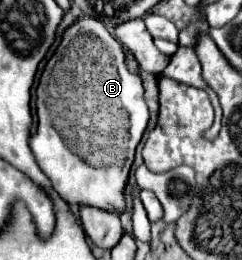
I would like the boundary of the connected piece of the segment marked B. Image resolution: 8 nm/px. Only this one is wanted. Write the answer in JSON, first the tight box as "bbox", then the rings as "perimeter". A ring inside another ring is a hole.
{"bbox":[30,17,148,213],"perimeter":[[[80,17],[76,19],[62,35],[62,41],[58,45],[58,49],[54,51],[54,55],[50,57],[50,61],[46,63],[44,71],[42,71],[42,77],[40,77],[40,83],[36,87],[36,115],[38,115],[38,129],[36,133],[30,135],[30,149],[34,153],[34,159],[38,163],[38,167],[42,169],[42,173],[50,179],[52,183],[52,189],[64,197],[68,203],[90,203],[94,207],[100,207],[100,209],[116,209],[118,213],[124,211],[124,197],[122,197],[122,191],[124,191],[124,185],[126,185],[126,179],[128,179],[128,171],[130,171],[130,165],[134,161],[134,151],[136,151],[136,145],[140,143],[142,139],[142,133],[146,131],[148,127],[148,107],[144,103],[144,87],[142,87],[142,81],[140,77],[132,75],[130,71],[126,71],[126,63],[124,63],[124,51],[122,51],[122,45],[116,41],[116,37],[106,29],[104,23],[100,23],[98,19],[94,17]]]}

